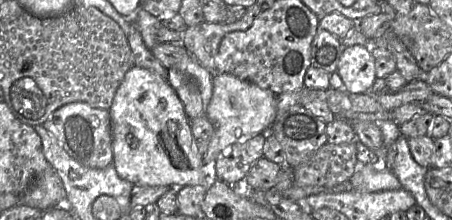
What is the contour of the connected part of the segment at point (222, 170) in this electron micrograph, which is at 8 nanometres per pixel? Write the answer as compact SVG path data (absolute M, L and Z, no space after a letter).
M266 134L255 135L224 148L215 159L218 180L226 184L244 180L252 165L263 156Z

